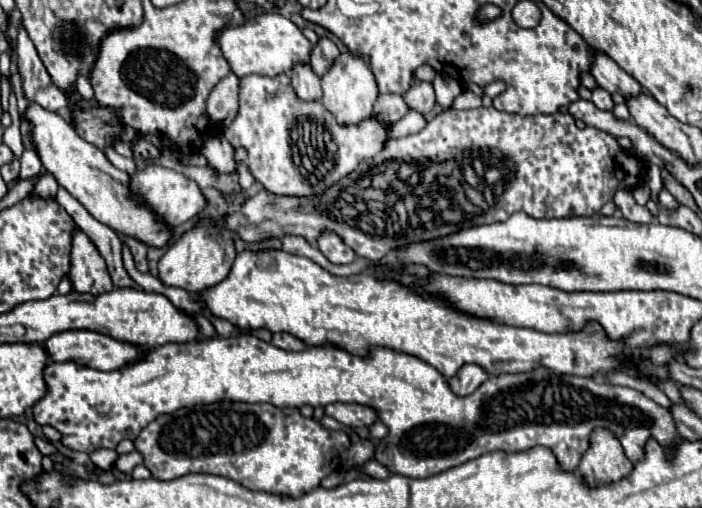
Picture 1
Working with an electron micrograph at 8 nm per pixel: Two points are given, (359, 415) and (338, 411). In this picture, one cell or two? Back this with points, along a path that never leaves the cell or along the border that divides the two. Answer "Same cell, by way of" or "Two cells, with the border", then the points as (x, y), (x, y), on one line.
Same cell, by way of (357, 408)

